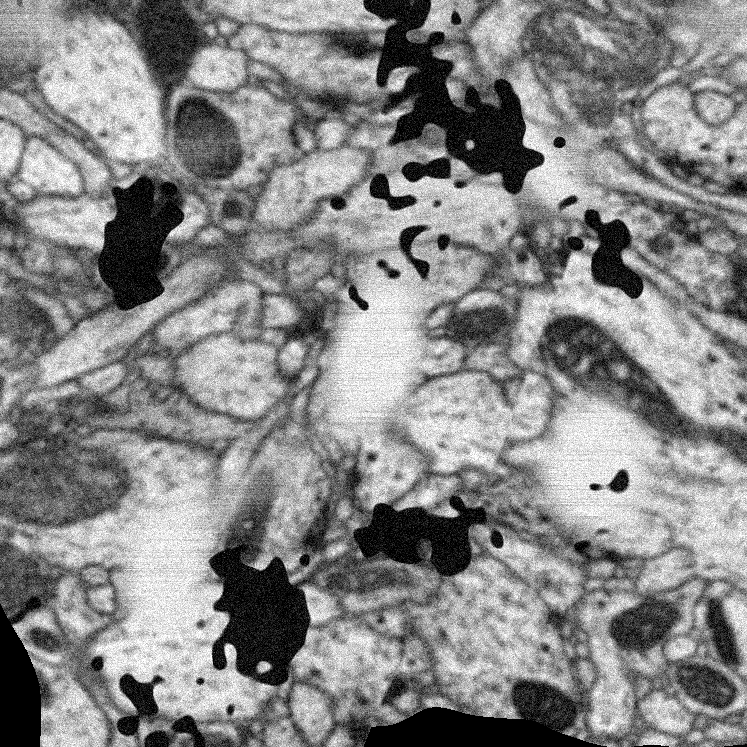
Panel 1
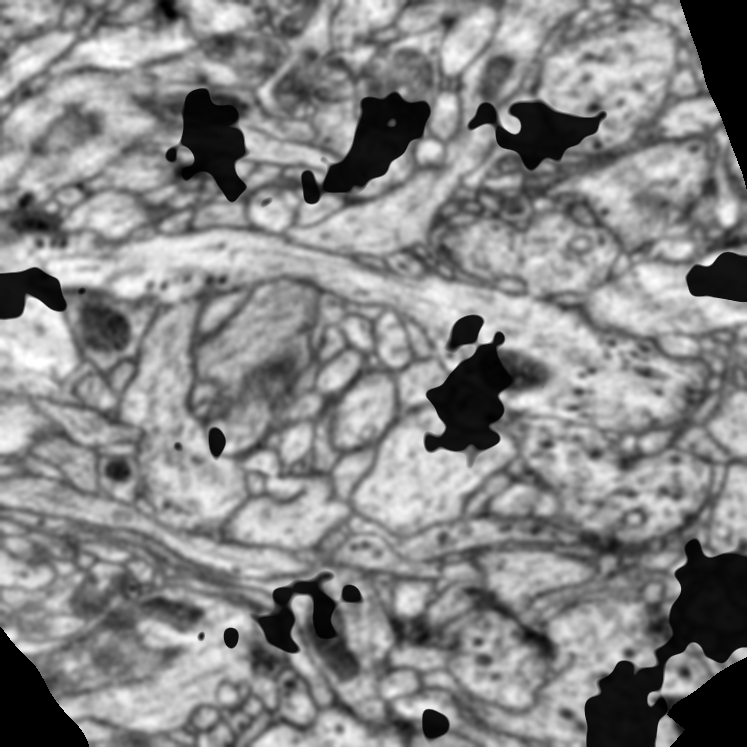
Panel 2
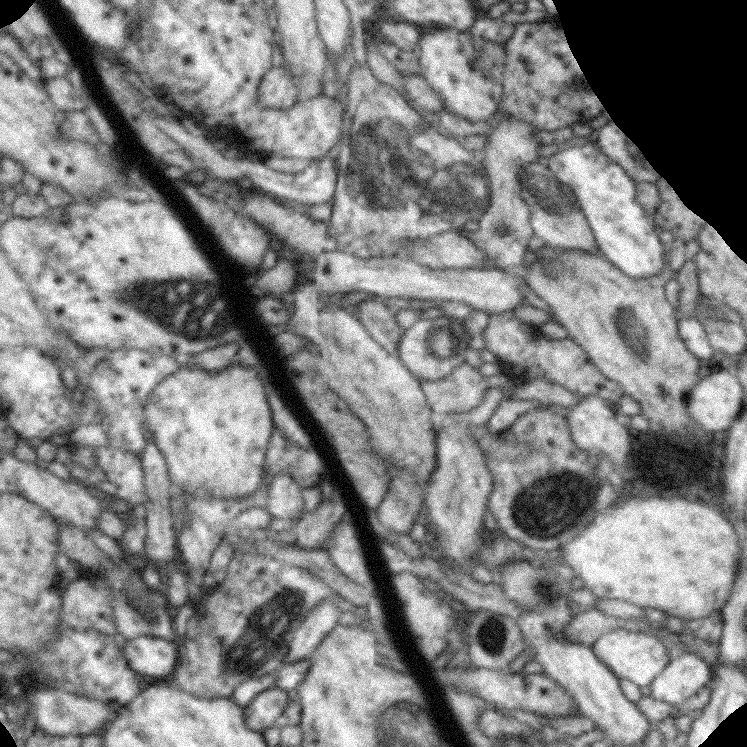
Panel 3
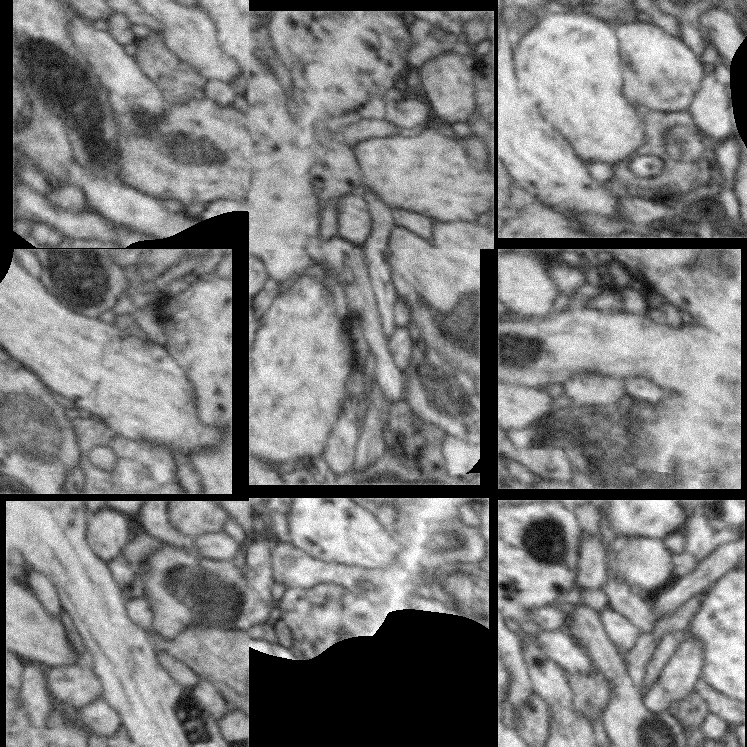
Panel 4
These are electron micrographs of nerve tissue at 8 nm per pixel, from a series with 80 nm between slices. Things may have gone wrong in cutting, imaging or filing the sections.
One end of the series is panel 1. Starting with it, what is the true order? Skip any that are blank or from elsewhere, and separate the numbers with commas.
1, 3, 2, 4

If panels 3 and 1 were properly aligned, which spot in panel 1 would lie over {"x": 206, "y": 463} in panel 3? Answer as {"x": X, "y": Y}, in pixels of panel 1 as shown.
{"x": 419, "y": 445}

